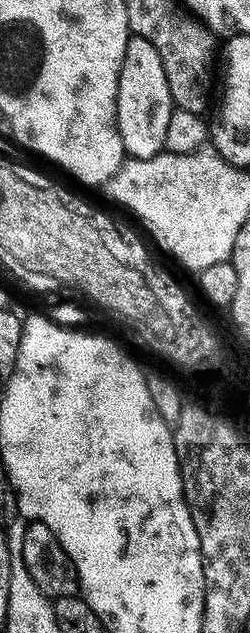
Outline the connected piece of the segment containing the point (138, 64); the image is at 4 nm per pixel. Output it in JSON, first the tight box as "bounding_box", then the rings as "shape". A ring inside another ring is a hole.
{"bounding_box":[117,36,174,162],"shape":[[[136,36],[130,37],[117,101],[119,132],[130,159],[146,162],[166,153],[167,127],[171,124],[174,109],[171,84],[167,84],[167,72],[155,44]]]}

